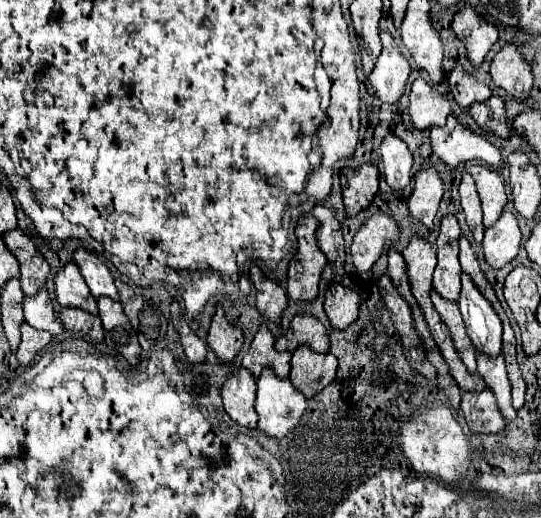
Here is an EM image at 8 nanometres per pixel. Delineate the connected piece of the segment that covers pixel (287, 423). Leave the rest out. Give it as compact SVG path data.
M266 366L258 378L258 428L272 438L282 438L298 424L304 410L306 398L294 388L290 376L280 378L270 366Z

